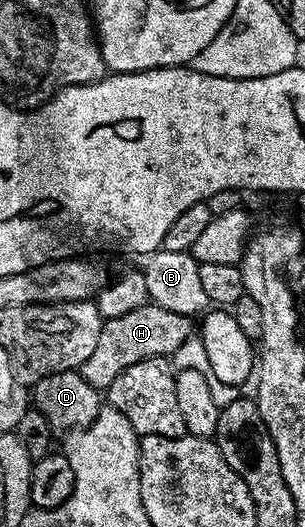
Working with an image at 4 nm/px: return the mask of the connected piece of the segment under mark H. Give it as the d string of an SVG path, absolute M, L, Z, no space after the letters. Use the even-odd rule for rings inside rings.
M146 302L135 310L127 310L127 314L119 314L119 318L108 318L102 323L99 342L95 342L95 351L87 357L87 362L81 364L80 374L91 386L95 386L98 390L108 390L111 382L115 382L115 378L119 378L119 374L123 374L127 366L135 366L135 362L143 362L156 356L174 357L175 352L194 335L194 332L194 317L175 314L175 310L163 310L163 306Z

